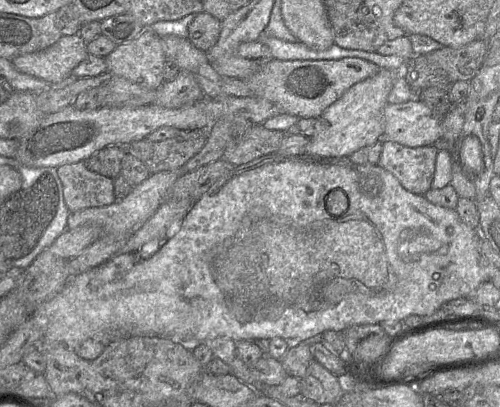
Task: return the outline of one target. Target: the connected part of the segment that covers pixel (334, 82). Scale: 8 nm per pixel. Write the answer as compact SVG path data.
M352 57L339 60L273 59L244 81L252 96L277 104L284 113L298 118L318 118L353 85L375 76L380 69L370 61Z

